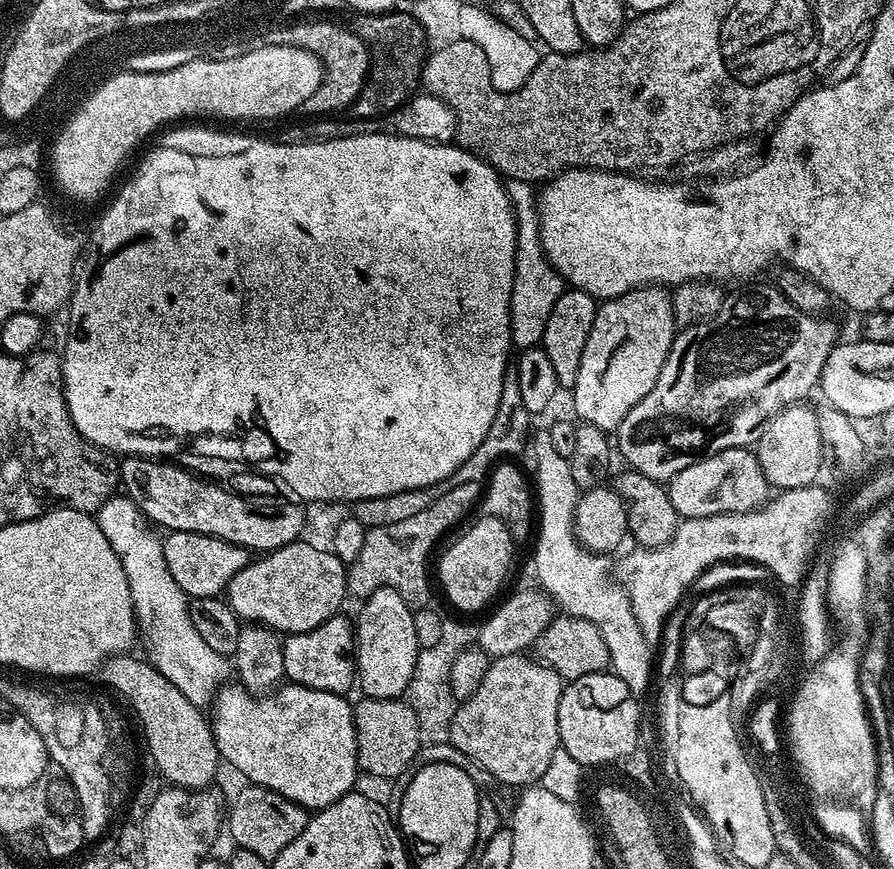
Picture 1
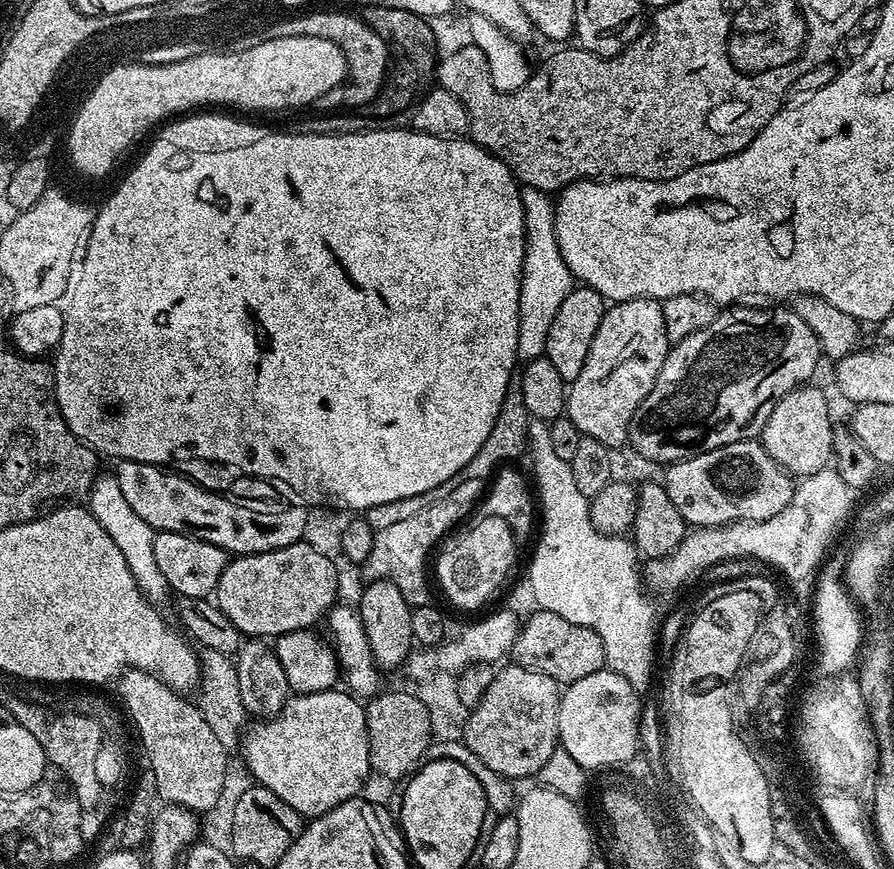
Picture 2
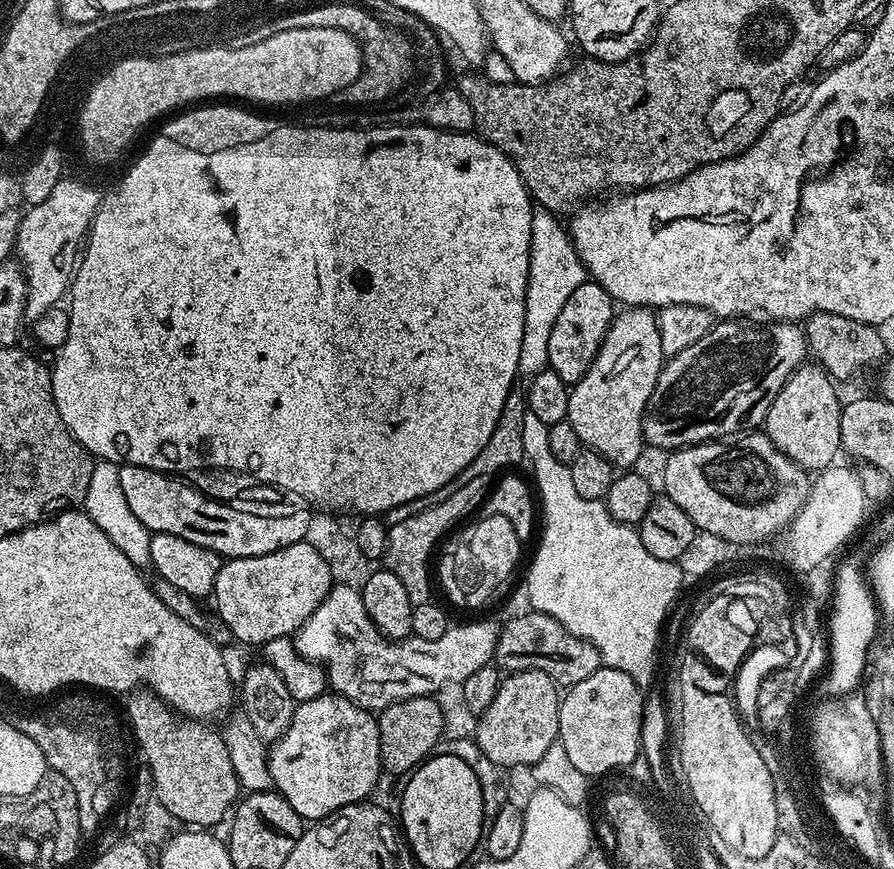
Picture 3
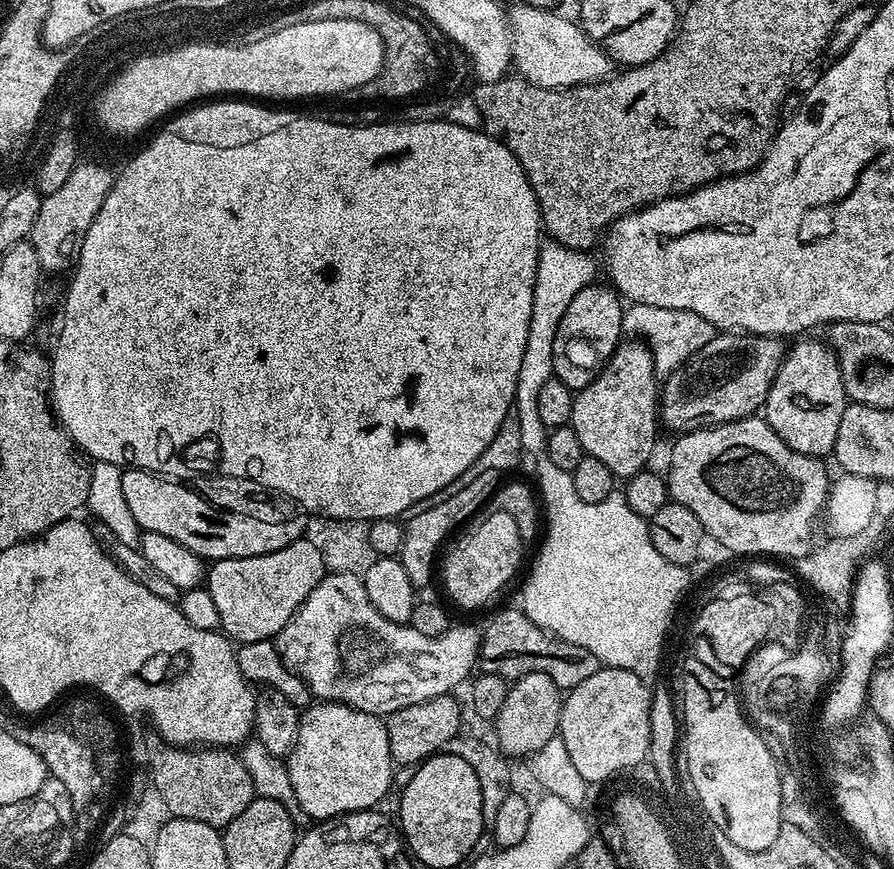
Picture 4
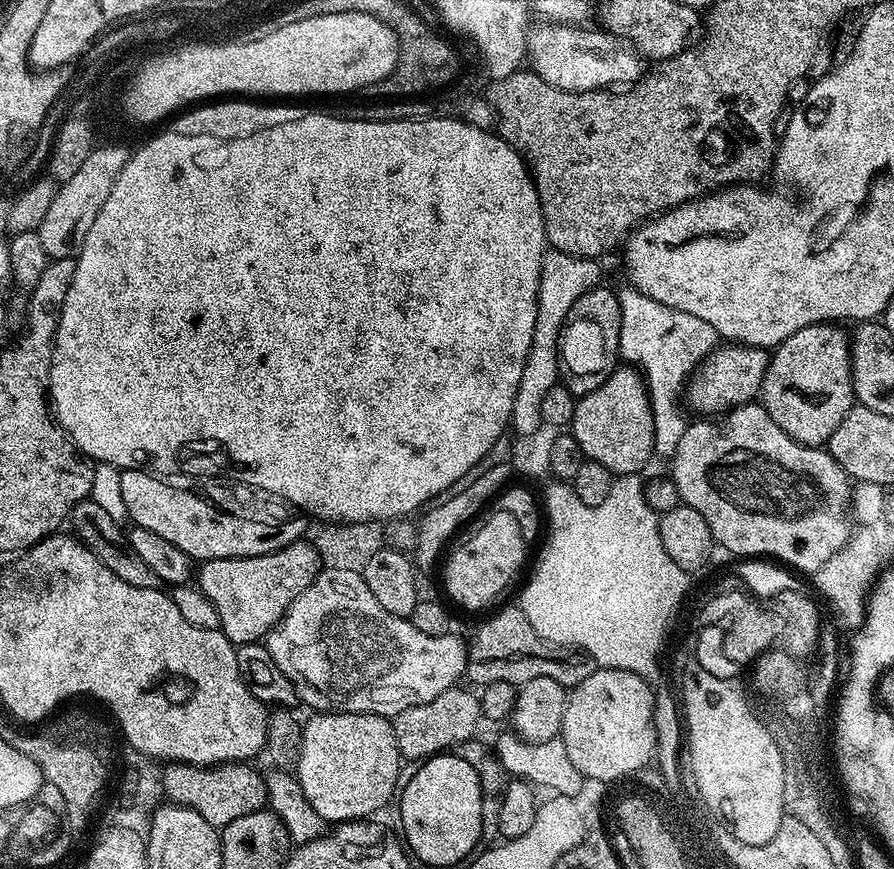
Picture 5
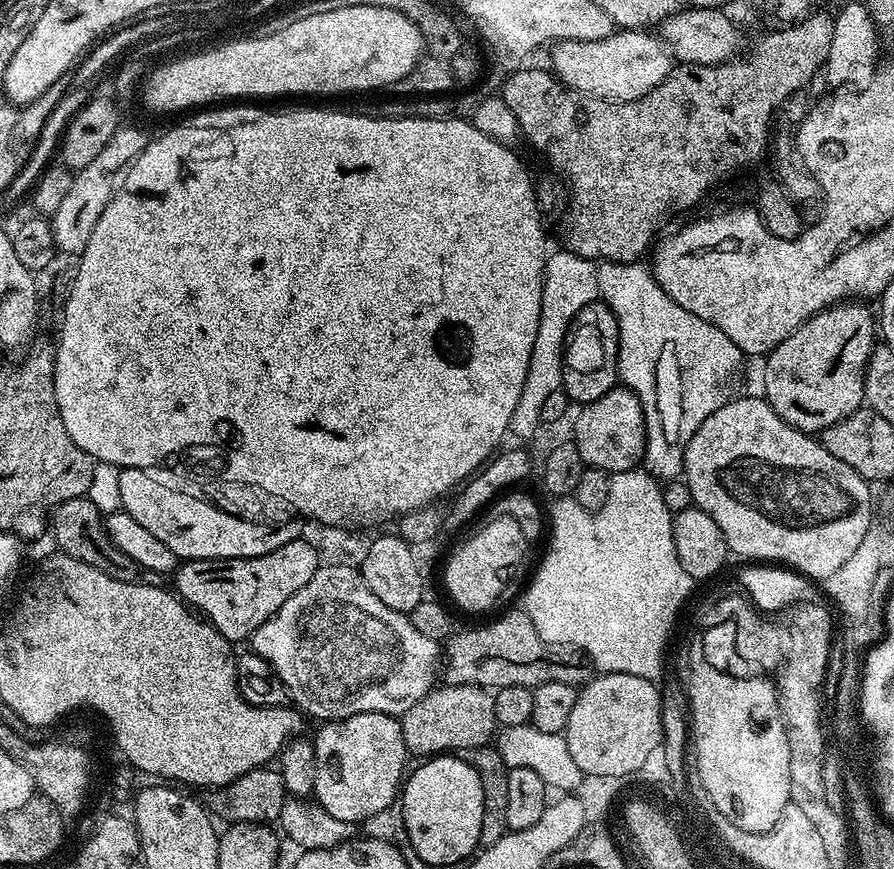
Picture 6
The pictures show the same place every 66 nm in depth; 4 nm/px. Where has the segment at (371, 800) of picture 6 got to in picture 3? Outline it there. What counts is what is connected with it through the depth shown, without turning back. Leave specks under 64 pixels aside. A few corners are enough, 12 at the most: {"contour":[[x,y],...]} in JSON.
{"contour":[[345,696],[299,701],[271,741],[275,791],[306,822],[367,801],[377,717]]}

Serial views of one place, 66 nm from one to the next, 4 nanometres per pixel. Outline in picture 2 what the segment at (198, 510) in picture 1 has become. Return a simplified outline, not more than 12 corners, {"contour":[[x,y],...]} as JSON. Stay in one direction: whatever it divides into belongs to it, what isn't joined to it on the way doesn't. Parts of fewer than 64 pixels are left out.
{"contour":[[159,464],[114,475],[156,532],[236,556],[299,544],[309,512],[249,511]]}

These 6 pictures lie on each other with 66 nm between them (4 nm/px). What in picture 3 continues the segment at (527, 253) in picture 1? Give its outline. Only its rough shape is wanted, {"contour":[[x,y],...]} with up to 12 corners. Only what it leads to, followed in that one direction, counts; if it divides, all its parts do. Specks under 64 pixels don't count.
{"contour":[[555,213],[530,222],[526,322],[518,373],[548,368],[554,322],[582,258]]}

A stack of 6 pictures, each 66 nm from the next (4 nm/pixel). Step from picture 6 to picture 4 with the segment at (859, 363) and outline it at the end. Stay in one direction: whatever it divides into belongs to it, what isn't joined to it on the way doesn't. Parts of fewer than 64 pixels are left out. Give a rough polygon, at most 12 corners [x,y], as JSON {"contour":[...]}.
{"contour":[[823,339],[787,349],[762,415],[800,454],[835,449],[850,401]]}

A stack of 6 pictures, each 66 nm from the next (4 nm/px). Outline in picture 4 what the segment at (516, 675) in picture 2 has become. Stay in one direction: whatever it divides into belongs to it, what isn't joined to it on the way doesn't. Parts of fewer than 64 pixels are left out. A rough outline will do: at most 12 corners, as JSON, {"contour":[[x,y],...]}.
{"contour":[[546,674],[509,687],[494,740],[509,758],[560,730],[562,689]]}

